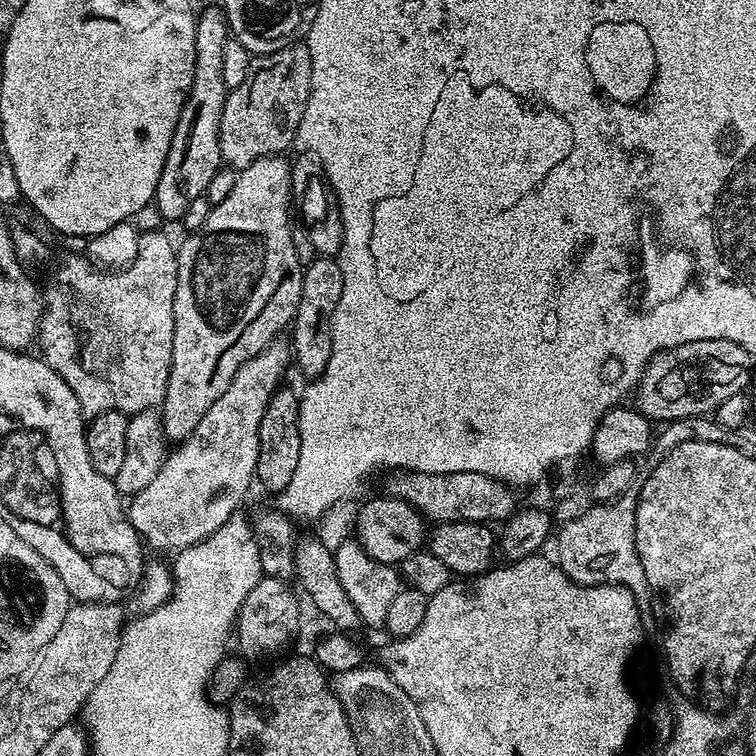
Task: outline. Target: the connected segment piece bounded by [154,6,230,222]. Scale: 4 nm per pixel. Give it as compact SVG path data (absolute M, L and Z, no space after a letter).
M223 7L208 8L204 13L201 11L197 15L194 30L192 89L188 91L188 97L183 110L180 111L173 134L173 139L176 140L180 140L184 135L189 138L182 154L178 148L168 152L167 160L159 173L154 207L160 212L161 221L181 221L191 202L207 193L211 179L222 170L224 163L221 158L220 123L223 104L230 91L222 78L222 53L226 50L229 38L230 29Z

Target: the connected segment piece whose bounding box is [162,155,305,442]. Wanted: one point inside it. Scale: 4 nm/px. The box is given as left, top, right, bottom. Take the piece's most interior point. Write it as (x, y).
(239, 279)

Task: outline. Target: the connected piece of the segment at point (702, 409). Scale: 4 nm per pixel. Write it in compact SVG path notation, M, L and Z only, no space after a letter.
M703 340L668 348L648 361L644 376L634 391L634 408L652 422L669 422L687 416L707 417L715 413L726 398L734 398L734 394L749 387L752 360L753 353L729 340Z

